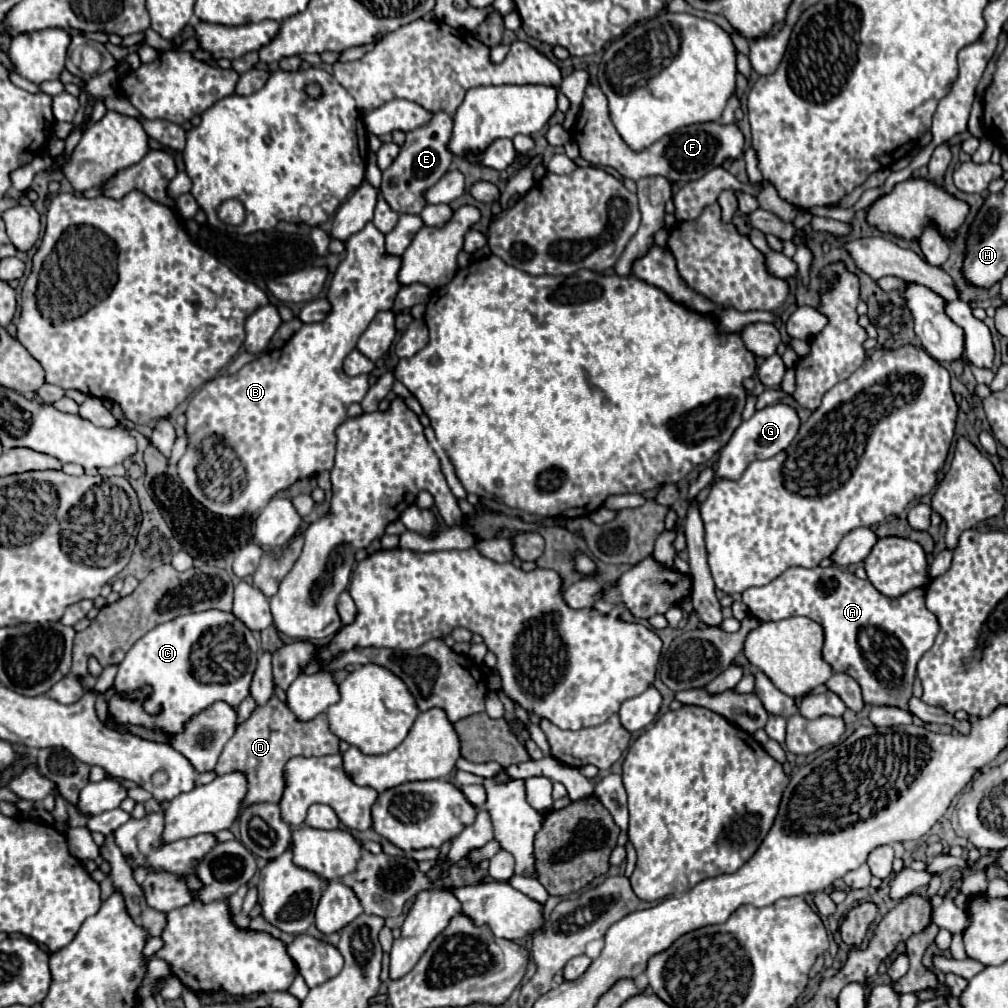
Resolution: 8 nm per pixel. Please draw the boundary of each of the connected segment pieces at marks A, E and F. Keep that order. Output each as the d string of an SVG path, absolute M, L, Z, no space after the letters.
M835 565L831 567L815 567L815 569L803 569L803 567L789 567L785 573L781 573L777 579L773 579L769 585L763 587L749 587L743 593L743 603L749 607L751 615L759 621L781 621L787 617L809 617L823 625L825 631L825 645L823 645L823 659L831 665L835 673L845 673L853 677L861 691L863 701L877 707L899 707L909 713L909 699L913 697L913 681L917 675L917 663L923 657L925 651L931 649L939 625L937 617L929 613L925 607L925 593L921 589L913 589L905 593L899 599L883 597L867 579L855 577L851 571L841 571Z
M441 111L433 115L429 125L407 133L401 153L389 165L389 169L383 171L383 181L381 181L381 193L395 213L421 213L421 209L427 205L425 191L445 175L445 171L453 161L453 153L447 149L451 131L453 131L453 119Z
M597 85L587 87L575 127L577 127L577 137L573 137L573 141L579 145L579 155L585 161L593 165L613 167L623 177L633 181L649 175L663 175L669 181L695 181L713 167L723 165L727 159L737 159L743 153L743 135L737 129L737 125L723 127L719 121L681 127L675 133L661 137L661 141L655 141L649 149L637 153L629 149L629 145L621 141L617 129L613 129L613 121L609 121L609 107L605 95Z

